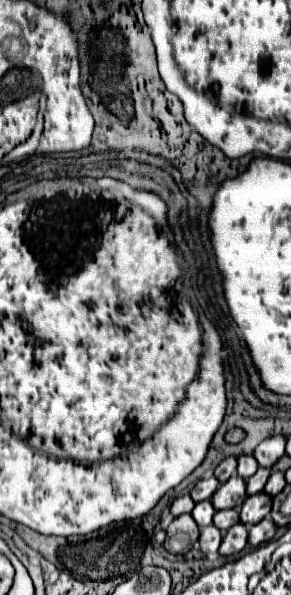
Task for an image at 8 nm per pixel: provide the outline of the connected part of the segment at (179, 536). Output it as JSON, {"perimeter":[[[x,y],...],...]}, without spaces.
{"perimeter":[[[179,515],[167,527],[165,549],[169,553],[187,553],[193,543],[199,539],[199,527],[191,515]]]}

